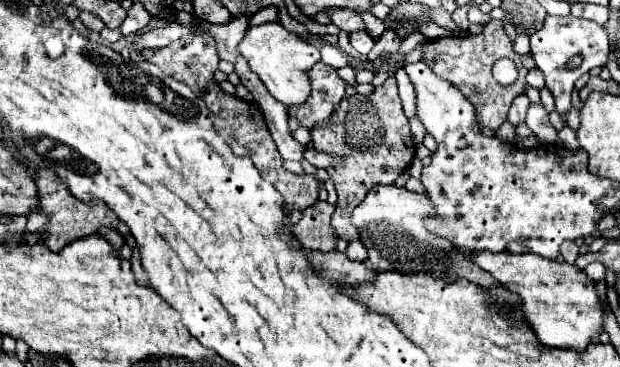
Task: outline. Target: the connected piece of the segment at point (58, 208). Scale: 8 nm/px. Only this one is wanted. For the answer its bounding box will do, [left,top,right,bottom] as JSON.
[24,167,116,251]

